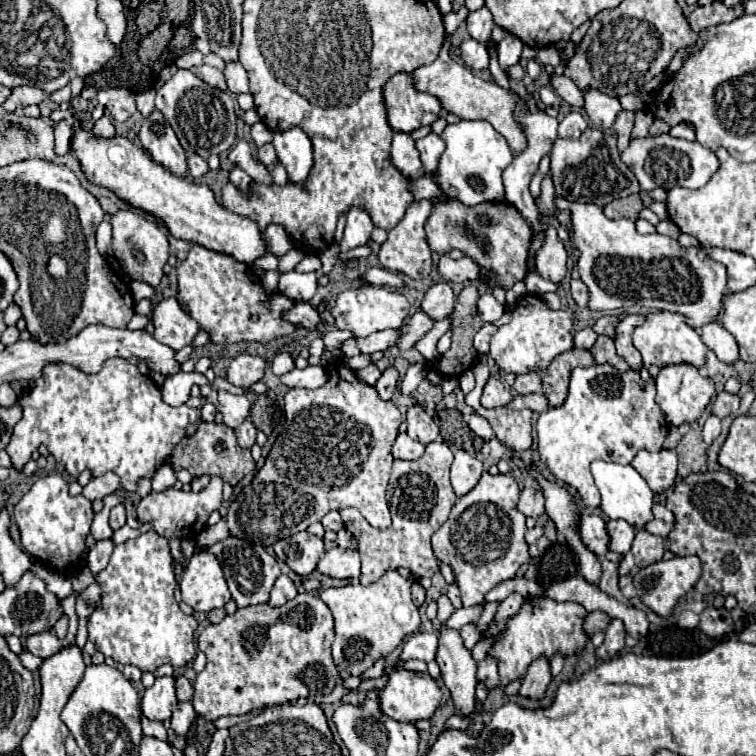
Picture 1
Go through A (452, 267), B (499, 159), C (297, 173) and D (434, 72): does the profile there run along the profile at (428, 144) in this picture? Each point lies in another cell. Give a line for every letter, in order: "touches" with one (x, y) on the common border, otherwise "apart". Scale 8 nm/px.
A: apart
B: touches (441, 155)
C: apart
D: apart

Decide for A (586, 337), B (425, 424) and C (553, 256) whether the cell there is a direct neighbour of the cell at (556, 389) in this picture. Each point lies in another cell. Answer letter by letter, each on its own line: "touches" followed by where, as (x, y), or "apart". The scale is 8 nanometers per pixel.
A: touches (581, 349)
B: apart
C: apart

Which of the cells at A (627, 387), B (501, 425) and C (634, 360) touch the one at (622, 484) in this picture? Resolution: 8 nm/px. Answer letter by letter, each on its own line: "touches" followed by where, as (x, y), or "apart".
A: touches (593, 477)
B: apart
C: apart

